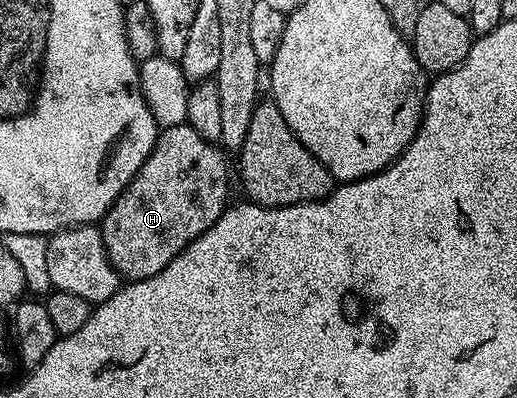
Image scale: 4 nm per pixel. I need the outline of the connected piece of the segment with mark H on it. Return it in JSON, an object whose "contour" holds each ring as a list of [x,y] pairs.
{"contour":[[[187,123],[161,129],[151,155],[139,167],[131,183],[115,199],[115,203],[105,212],[99,222],[107,255],[122,278],[142,281],[151,275],[159,275],[175,255],[179,255],[203,231],[210,229],[219,215],[230,204],[229,198],[229,158],[225,149],[214,142],[203,139],[199,131]]]}

